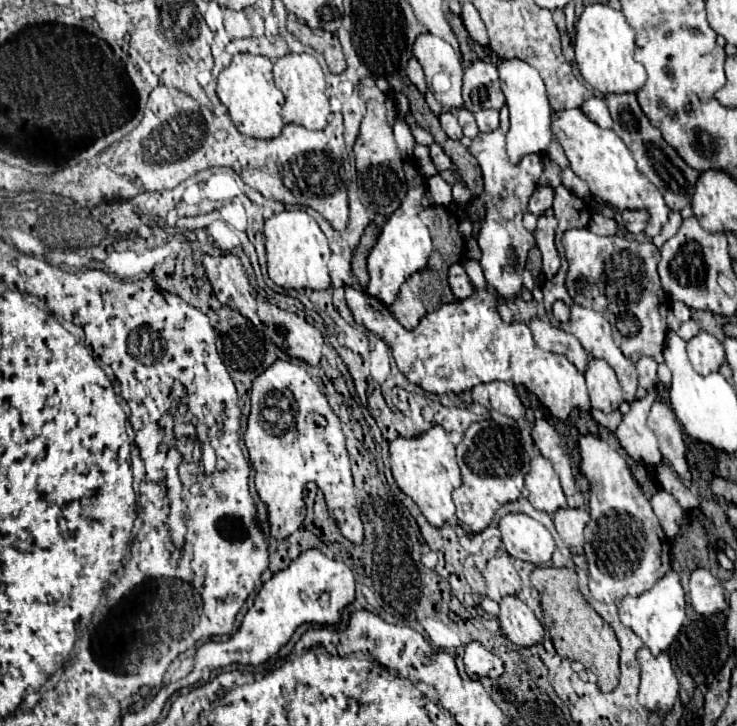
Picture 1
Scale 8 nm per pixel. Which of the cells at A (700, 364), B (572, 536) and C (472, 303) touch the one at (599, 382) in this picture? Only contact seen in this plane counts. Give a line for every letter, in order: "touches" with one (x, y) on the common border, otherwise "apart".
A: apart
B: apart
C: touches (587, 389)

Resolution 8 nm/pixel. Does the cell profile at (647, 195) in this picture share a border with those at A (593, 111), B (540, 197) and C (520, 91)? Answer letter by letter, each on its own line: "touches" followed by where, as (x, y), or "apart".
A: touches (593, 121)
B: apart
C: touches (550, 123)

